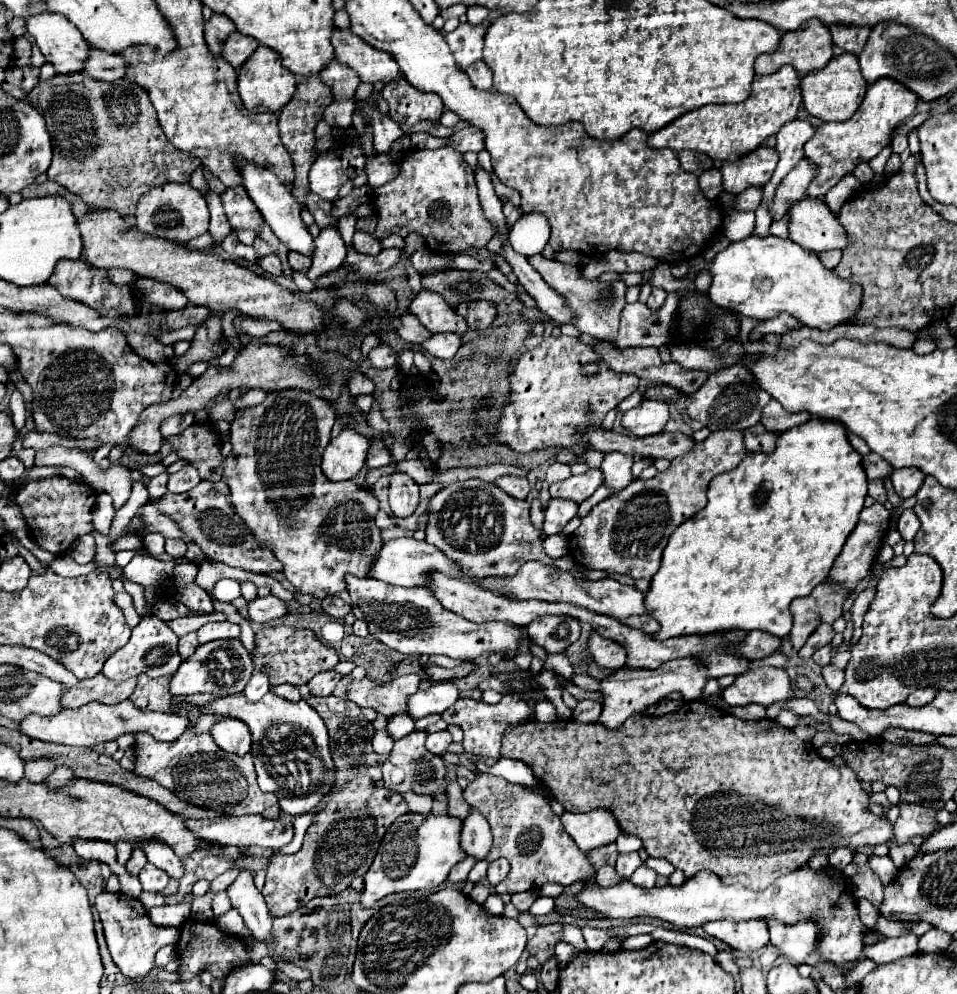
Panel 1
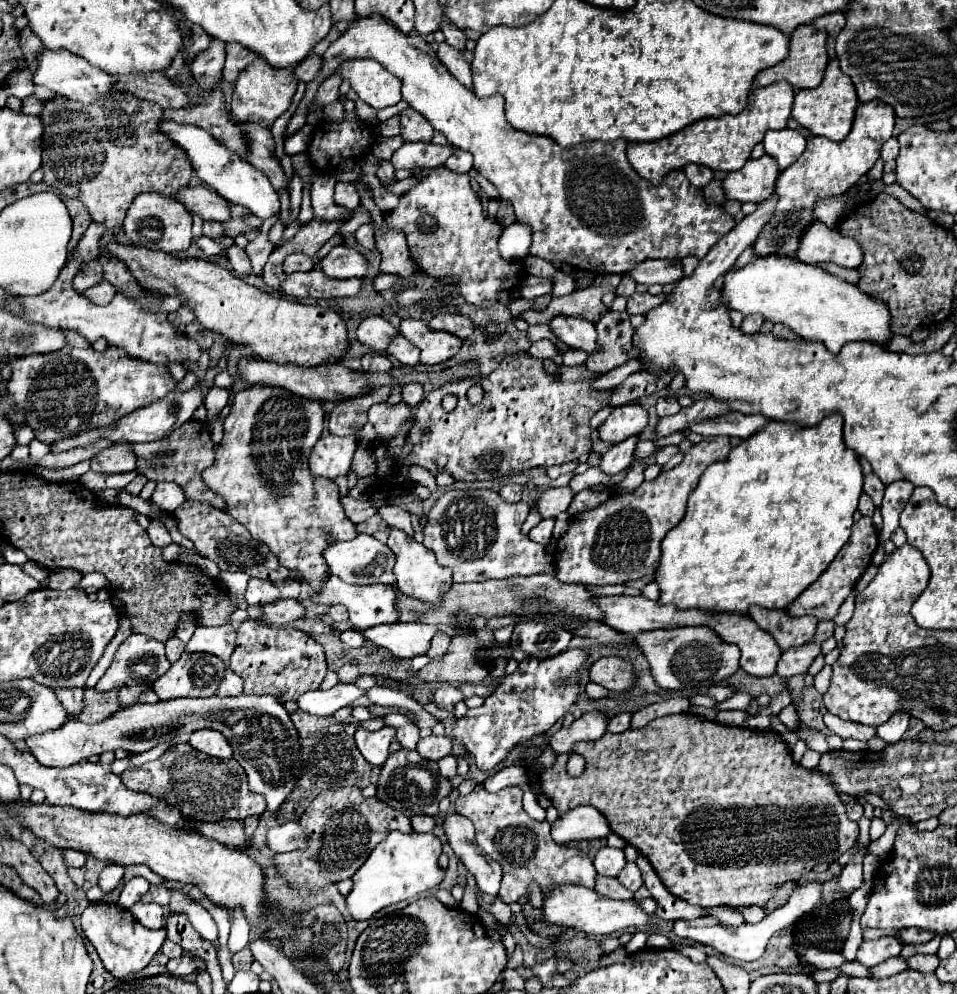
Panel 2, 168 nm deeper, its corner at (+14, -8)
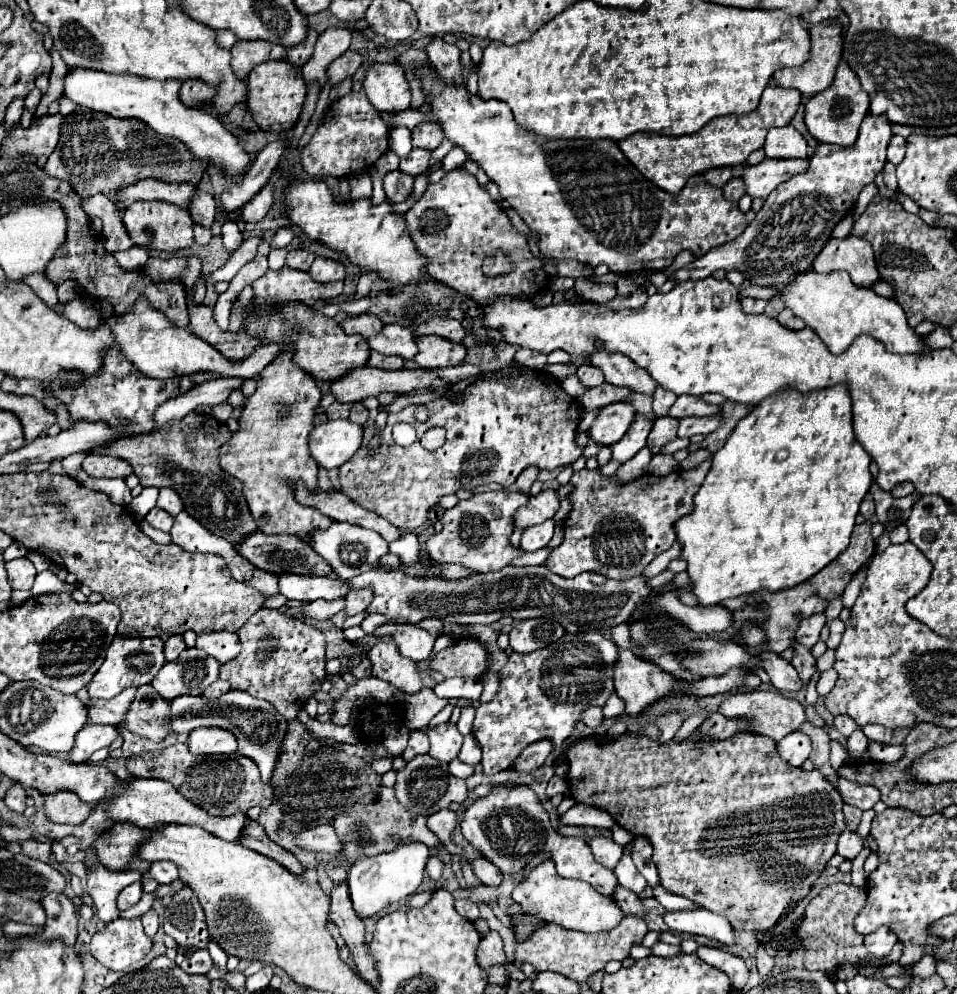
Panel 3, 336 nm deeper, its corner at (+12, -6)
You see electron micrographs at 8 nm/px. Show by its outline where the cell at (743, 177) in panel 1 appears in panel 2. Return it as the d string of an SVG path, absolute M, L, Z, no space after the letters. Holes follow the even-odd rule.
M771 156L747 160L737 172L729 172L723 180L725 196L739 202L763 202L775 190L775 180L781 168Z

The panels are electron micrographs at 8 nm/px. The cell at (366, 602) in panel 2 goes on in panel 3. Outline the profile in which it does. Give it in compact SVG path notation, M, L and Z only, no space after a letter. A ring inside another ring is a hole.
M283 574L279 576L279 592L289 600L337 600L347 596L351 592L351 586L339 578Z

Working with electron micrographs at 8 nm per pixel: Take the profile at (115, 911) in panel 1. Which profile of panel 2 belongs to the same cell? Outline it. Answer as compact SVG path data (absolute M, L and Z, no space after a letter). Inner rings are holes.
M93 902L85 908L81 914L81 928L87 940L95 946L103 966L115 976L123 978L131 972L143 970L153 956L159 952L161 944L165 942L165 932L161 930L149 930L131 916L131 912L115 906L115 904L103 904L103 902Z

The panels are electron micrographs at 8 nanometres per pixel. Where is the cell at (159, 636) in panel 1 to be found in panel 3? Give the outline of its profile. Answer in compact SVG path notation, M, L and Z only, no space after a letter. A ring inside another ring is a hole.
M117 634L107 648L103 666L97 670L97 674L93 676L93 680L87 688L89 696L109 700L109 698L115 698L121 690L125 690L129 686L149 684L157 676L157 672L163 668L163 664L165 664L165 654L163 654L161 638L133 638L133 636Z

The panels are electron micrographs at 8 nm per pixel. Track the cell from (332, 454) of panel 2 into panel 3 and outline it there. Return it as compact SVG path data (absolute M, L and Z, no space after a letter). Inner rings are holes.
M329 420L309 434L309 450L325 470L343 466L361 448L363 428L349 420Z

